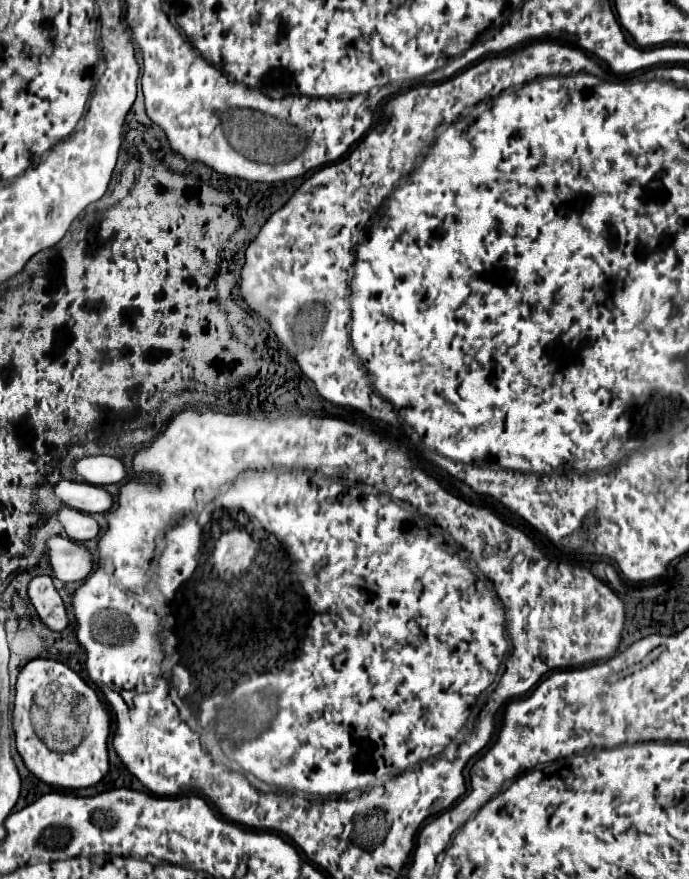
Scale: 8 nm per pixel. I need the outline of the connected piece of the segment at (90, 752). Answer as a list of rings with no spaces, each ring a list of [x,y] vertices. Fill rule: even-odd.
[[[32,659],[32,661],[28,661],[20,669],[18,681],[16,681],[14,709],[12,709],[14,739],[16,739],[16,751],[18,751],[18,755],[22,757],[26,769],[36,779],[40,779],[40,781],[44,781],[48,785],[64,787],[64,789],[80,789],[80,787],[92,787],[92,785],[96,785],[108,773],[108,769],[110,769],[110,763],[108,763],[110,723],[112,723],[112,715],[110,715],[108,705],[100,699],[100,695],[96,693],[96,689],[92,689],[68,665],[64,665],[60,661],[52,661],[52,659]],[[50,689],[68,689],[66,693],[76,695],[76,697],[82,697],[84,695],[84,703],[90,707],[90,721],[86,721],[84,741],[72,753],[62,753],[62,755],[60,753],[54,753],[36,735],[38,725],[34,727],[34,721],[36,723],[40,719],[44,721],[48,703],[54,701],[54,699],[50,699],[50,693],[58,693],[58,691],[50,691]]]

